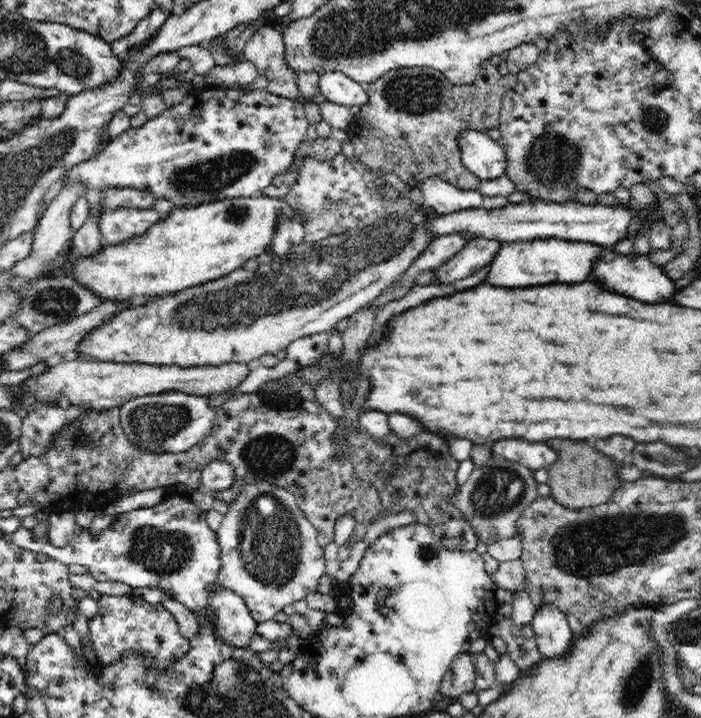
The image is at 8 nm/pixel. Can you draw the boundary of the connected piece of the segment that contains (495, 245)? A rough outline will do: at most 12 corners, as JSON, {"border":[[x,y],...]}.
{"border":[[469,237],[432,271],[440,285],[468,278],[496,258],[502,241]]}

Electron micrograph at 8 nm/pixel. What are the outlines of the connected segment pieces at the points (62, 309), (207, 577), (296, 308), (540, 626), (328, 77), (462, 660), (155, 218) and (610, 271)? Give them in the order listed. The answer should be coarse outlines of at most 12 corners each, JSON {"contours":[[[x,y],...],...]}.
{"contours":[[[39,278],[10,318],[36,334],[103,301],[77,278]],[[190,498],[118,514],[96,538],[22,549],[100,582],[157,586],[248,649],[257,623],[218,582],[217,533]],[[412,207],[143,301],[83,360],[250,364],[370,304],[437,237]],[[536,606],[535,646],[546,659],[564,659],[576,642],[566,614]],[[342,72],[320,74],[318,93],[336,104],[365,108],[369,93]],[[458,655],[442,679],[447,698],[475,690],[476,667]],[[102,209],[108,246],[132,242],[160,223],[155,209]],[[612,248],[590,281],[646,302],[680,290],[648,255]]]}

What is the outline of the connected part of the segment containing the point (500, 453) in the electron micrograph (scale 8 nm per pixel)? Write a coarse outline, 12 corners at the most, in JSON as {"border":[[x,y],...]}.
{"border":[[519,438],[492,443],[492,456],[533,470],[558,460],[546,443]]}

